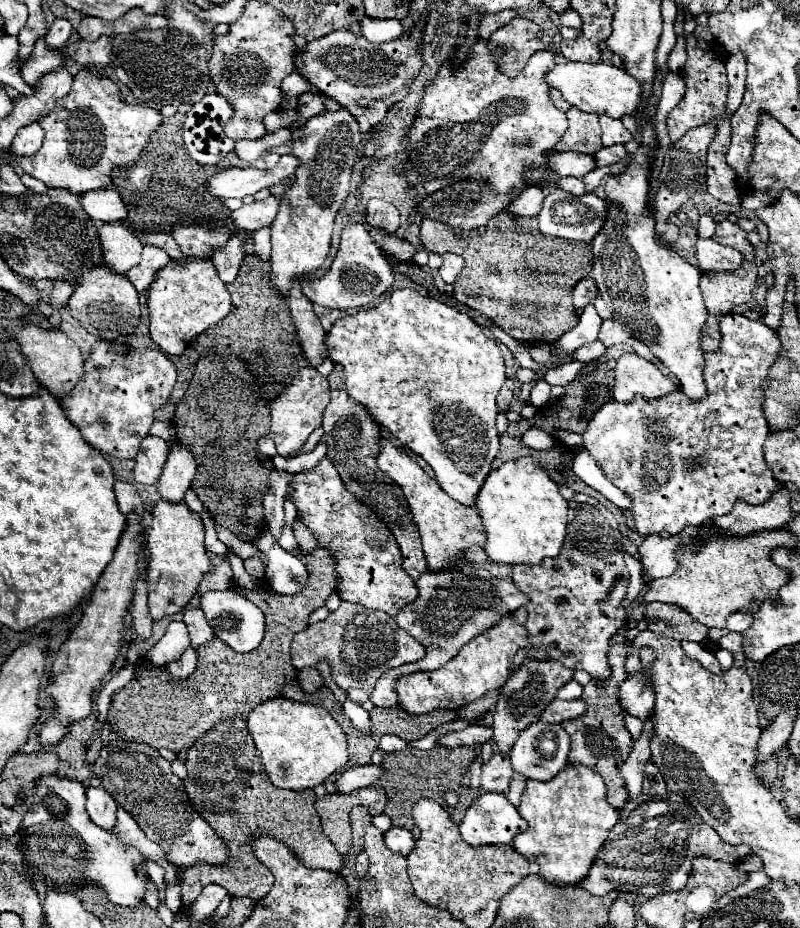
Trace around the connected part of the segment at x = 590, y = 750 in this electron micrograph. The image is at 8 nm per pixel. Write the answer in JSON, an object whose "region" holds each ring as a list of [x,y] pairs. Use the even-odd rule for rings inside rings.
{"region":[[[625,627],[625,629],[619,629],[617,635],[613,635],[613,643],[609,647],[611,675],[609,675],[609,683],[605,683],[605,691],[597,691],[597,683],[589,681],[583,689],[583,695],[581,695],[581,699],[587,705],[587,713],[583,717],[569,719],[569,721],[561,723],[563,729],[571,737],[569,761],[571,763],[581,763],[581,765],[597,771],[605,779],[607,801],[617,809],[623,809],[629,801],[629,795],[625,795],[625,783],[619,775],[619,765],[629,757],[629,751],[633,749],[633,739],[631,739],[629,731],[625,729],[625,721],[623,721],[625,709],[617,701],[617,687],[627,677],[625,655],[629,655],[629,651],[631,651],[631,645],[627,641],[627,627]]]}

